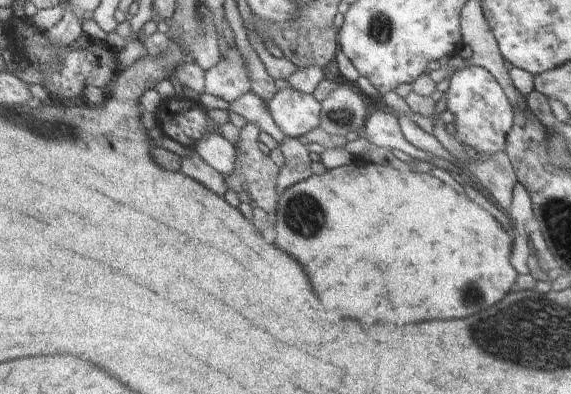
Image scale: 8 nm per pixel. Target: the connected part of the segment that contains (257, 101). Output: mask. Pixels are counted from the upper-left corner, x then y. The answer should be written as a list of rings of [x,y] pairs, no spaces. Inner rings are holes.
[[[254,92],[244,93],[237,101],[231,103],[231,110],[248,120],[249,125],[254,124],[260,130],[267,132],[280,145],[290,135],[278,125],[271,115],[271,110],[266,107],[264,99]]]

